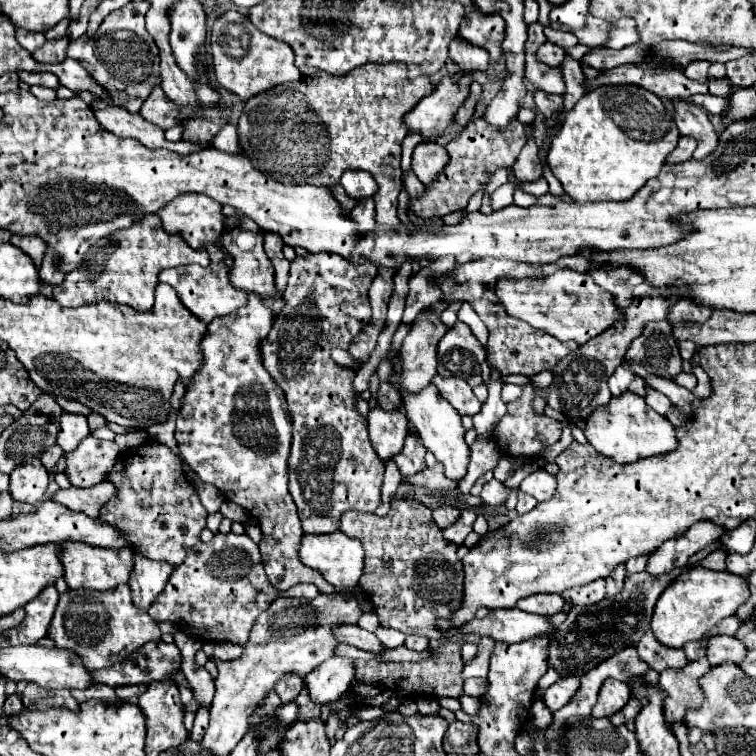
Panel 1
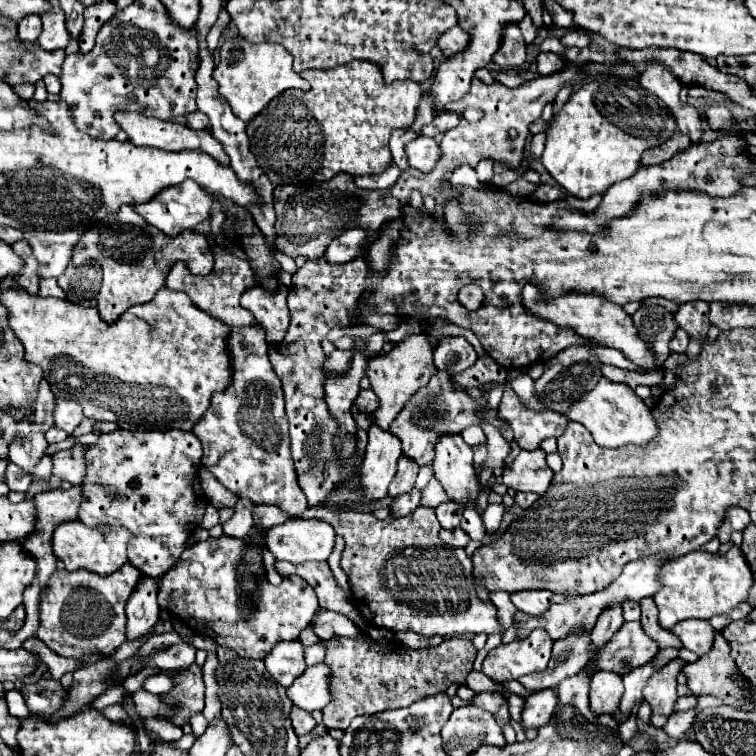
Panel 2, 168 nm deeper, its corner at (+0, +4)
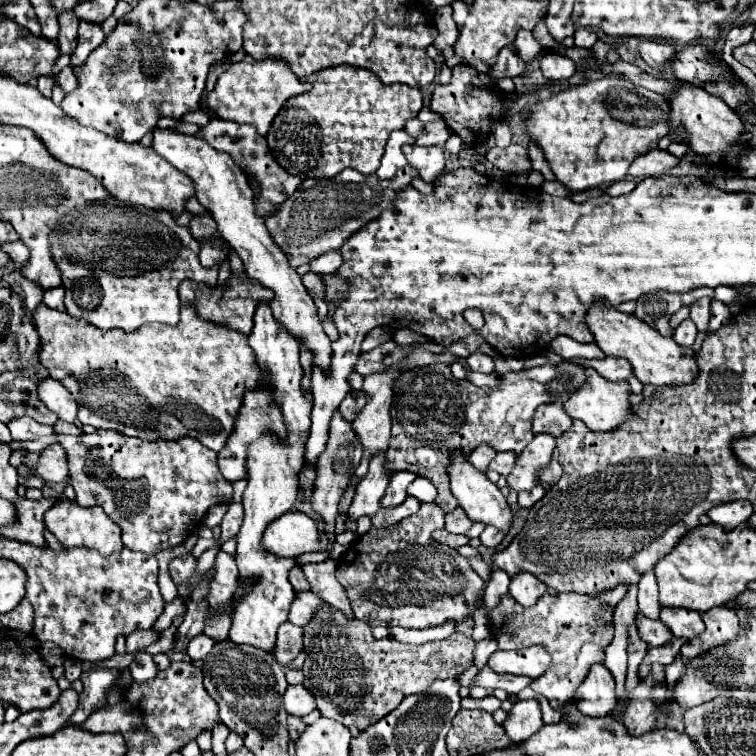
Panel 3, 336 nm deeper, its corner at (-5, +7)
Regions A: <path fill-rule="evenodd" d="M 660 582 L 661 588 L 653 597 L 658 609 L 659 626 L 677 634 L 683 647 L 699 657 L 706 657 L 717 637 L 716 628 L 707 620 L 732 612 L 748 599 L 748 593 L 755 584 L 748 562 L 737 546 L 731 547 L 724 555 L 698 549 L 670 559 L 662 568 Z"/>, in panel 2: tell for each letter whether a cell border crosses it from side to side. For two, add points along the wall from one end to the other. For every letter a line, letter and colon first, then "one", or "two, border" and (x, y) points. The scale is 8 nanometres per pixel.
A: two, border (706, 621), (689, 618), (680, 621), (671, 630)

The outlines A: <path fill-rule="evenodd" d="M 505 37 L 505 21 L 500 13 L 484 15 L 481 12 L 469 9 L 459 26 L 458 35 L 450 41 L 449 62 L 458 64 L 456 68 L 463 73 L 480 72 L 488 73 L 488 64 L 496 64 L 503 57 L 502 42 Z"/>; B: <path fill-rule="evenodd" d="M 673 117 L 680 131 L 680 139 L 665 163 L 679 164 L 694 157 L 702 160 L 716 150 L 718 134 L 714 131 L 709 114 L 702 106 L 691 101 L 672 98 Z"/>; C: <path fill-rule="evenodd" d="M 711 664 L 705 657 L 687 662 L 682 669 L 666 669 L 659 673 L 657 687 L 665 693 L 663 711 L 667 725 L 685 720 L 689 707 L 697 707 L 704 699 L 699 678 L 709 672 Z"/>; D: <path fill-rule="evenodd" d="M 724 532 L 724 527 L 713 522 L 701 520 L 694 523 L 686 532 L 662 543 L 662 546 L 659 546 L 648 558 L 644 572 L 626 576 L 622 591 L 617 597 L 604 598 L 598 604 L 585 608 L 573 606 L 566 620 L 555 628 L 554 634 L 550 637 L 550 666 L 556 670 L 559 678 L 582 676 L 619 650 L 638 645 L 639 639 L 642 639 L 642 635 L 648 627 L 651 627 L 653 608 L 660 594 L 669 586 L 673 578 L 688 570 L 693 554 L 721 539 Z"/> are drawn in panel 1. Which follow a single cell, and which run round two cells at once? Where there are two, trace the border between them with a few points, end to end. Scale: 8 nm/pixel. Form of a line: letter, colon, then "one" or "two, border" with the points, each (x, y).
A: two, border (458, 36), (482, 47), (488, 53), (492, 63)
B: two, border (681, 135), (689, 135), (696, 143), (693, 156)
C: one
D: two, border (687, 566), (674, 568), (660, 576), (654, 576), (644, 571)

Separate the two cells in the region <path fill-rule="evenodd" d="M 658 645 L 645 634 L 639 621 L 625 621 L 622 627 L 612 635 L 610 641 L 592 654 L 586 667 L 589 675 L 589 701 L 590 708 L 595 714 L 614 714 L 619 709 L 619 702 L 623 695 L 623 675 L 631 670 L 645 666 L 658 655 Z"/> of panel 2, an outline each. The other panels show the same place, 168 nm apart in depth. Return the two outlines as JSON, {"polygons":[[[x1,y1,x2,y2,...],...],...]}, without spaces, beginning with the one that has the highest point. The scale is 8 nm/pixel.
{"polygons":[[[625,621,610,641,592,654,586,667,589,679,601,670,626,675,658,655,658,645,645,634,639,621]],[[601,670,593,674,590,688,590,708,595,714,614,714,623,695,623,675]]]}

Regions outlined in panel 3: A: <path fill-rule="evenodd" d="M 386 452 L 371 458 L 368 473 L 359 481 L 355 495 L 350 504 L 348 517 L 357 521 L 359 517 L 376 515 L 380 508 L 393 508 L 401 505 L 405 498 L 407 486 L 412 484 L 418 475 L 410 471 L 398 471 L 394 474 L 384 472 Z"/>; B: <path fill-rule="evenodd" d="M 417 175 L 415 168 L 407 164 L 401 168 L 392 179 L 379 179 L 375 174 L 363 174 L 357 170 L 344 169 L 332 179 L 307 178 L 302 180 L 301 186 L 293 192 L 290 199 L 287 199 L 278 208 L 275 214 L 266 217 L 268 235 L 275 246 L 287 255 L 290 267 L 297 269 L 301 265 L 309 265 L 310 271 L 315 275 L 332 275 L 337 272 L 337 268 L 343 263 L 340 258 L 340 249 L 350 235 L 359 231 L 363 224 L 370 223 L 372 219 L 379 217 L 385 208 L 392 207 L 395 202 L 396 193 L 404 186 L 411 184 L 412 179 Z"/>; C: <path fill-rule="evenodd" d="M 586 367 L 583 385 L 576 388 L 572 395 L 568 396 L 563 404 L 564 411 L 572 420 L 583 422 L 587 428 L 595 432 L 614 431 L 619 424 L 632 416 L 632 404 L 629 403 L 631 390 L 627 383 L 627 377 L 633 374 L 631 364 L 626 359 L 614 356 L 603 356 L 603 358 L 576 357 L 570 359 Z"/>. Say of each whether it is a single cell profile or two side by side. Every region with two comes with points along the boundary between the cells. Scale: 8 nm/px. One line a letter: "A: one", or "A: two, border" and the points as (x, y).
A: two, border (392, 474), (379, 499), (380, 507)
B: two, border (337, 250), (328, 250), (308, 264)
C: two, border (586, 368), (594, 368), (607, 379), (626, 380)

